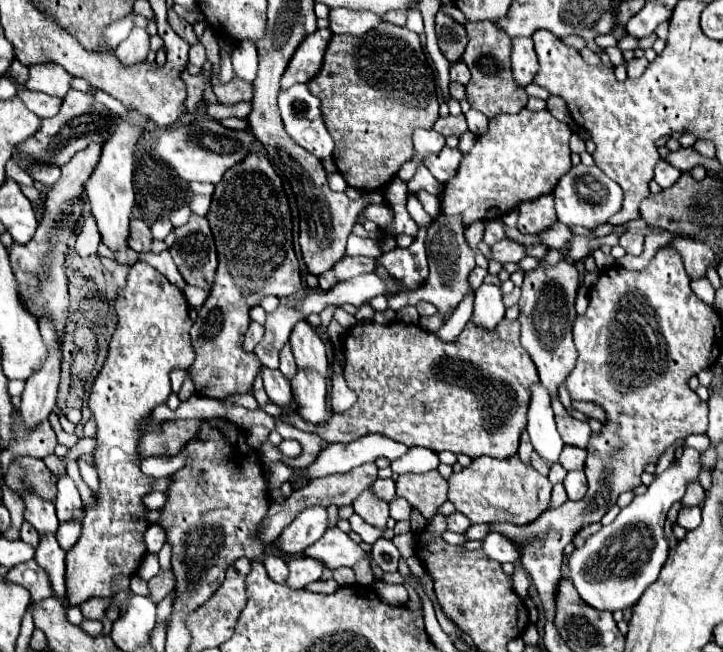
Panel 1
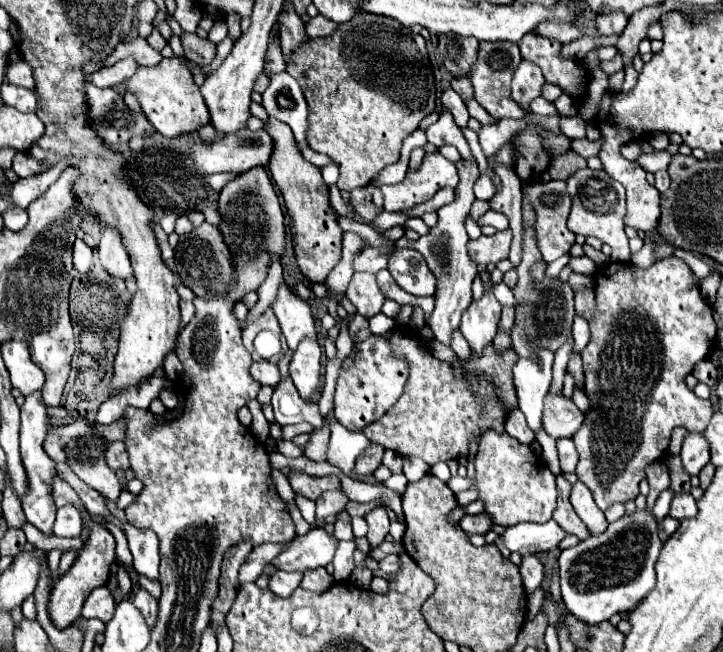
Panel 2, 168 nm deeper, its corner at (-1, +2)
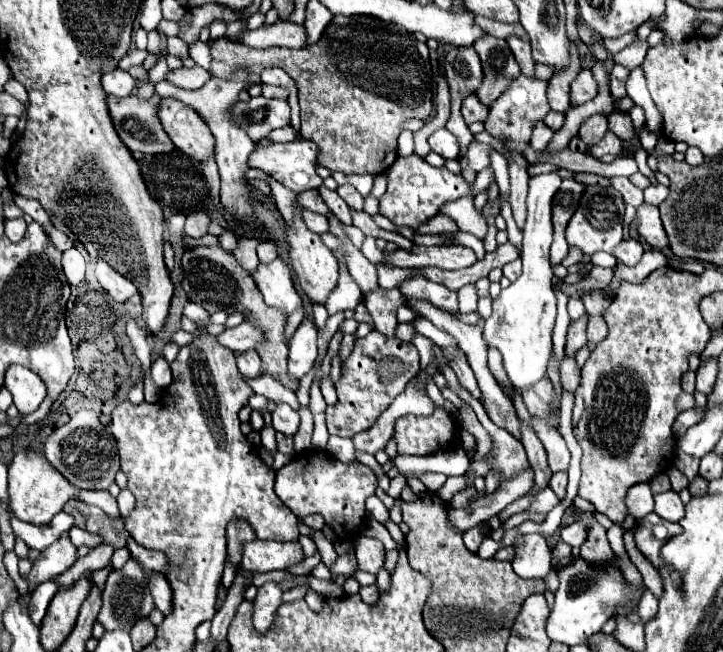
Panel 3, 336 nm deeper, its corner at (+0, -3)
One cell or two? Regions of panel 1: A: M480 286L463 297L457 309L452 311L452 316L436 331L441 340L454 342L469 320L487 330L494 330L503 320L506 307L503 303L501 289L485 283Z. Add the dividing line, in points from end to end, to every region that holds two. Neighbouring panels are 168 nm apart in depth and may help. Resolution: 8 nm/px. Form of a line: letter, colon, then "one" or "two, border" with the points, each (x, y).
A: two, border (474, 291), (473, 309), (470, 319)

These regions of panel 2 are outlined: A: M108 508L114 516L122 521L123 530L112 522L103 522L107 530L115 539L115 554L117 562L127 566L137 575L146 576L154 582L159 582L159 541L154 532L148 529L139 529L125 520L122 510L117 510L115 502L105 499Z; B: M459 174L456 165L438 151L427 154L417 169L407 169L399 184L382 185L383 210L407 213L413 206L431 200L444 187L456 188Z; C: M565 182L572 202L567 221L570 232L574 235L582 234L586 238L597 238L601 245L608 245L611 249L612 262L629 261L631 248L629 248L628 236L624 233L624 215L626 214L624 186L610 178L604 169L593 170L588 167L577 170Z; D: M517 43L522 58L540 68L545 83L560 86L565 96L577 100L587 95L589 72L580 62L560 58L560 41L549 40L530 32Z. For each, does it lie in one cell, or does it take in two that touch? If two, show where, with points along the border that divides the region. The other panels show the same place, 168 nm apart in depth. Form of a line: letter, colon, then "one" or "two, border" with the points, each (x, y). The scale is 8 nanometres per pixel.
A: two, border (123, 530), (127, 539), (128, 549), (133, 558), (131, 569)
B: one
C: one
D: one

